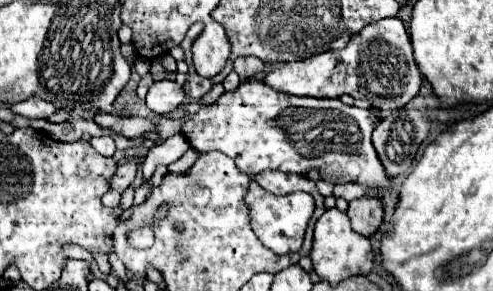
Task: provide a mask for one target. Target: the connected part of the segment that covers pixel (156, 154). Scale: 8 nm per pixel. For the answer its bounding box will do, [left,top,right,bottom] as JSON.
[143,133,191,183]

